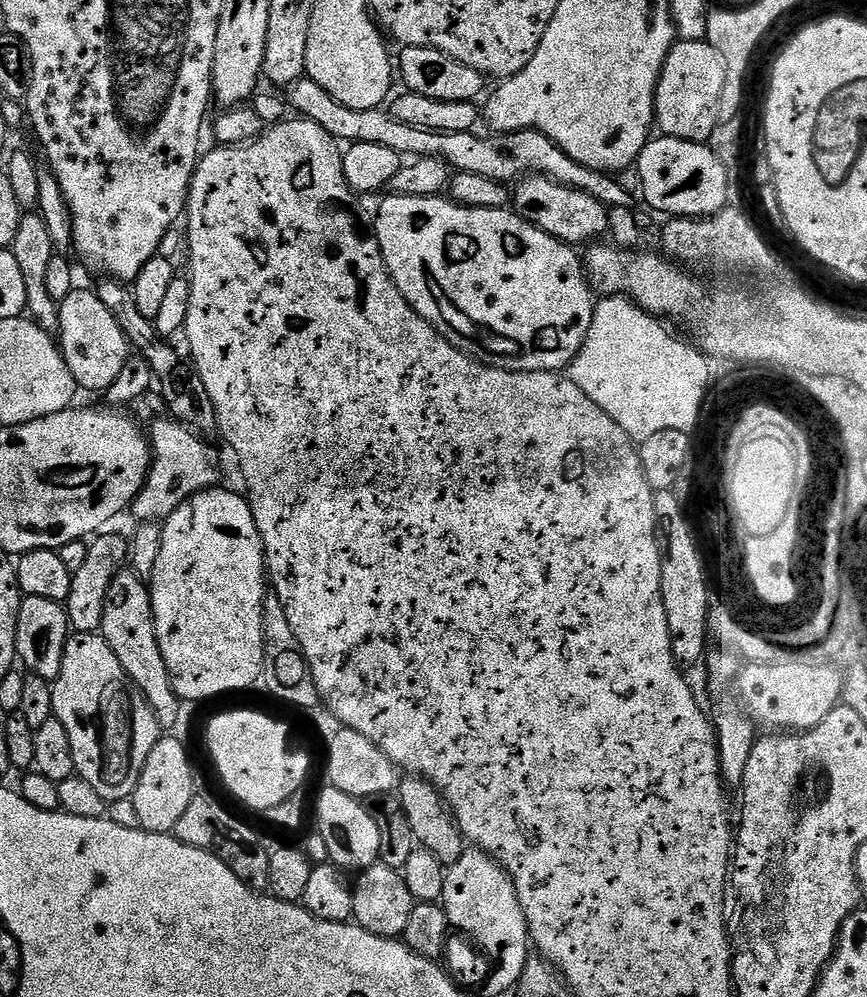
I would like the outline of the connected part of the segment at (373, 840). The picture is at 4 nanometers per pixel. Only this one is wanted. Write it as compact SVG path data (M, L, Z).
M324 786L316 800L316 828L320 831L320 840L328 851L327 859L348 874L359 874L379 861L381 835L377 823L367 813L365 801L356 800L342 790Z

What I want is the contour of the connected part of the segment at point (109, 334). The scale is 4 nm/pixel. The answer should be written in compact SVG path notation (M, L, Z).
M80 286L73 287L72 292L59 301L59 306L58 343L66 366L70 366L70 374L74 374L77 385L83 391L85 388L88 392L107 393L114 378L118 378L122 371L122 366L126 366L130 355L130 341L125 336L122 326L114 322L114 314L106 310L102 298L98 298L95 291L88 289L87 292Z

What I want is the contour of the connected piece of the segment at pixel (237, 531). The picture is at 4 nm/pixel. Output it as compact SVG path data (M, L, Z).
M220 487L194 494L163 521L162 548L158 550L150 581L158 650L162 650L162 658L166 658L166 670L170 670L174 690L184 702L240 692L251 684L259 685L264 674L266 565L262 534L258 534L247 499L241 493L239 496Z

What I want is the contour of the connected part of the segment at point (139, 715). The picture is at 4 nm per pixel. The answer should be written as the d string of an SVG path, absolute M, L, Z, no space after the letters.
M77 632L69 635L66 650L62 654L62 670L58 678L51 681L54 706L52 715L66 726L70 738L70 750L74 750L76 775L86 778L98 794L106 801L126 800L138 786L142 766L150 758L150 750L162 739L162 729L154 710L145 702L141 692L132 685L132 680L122 670L122 662L114 658L114 650L103 636L94 632Z

